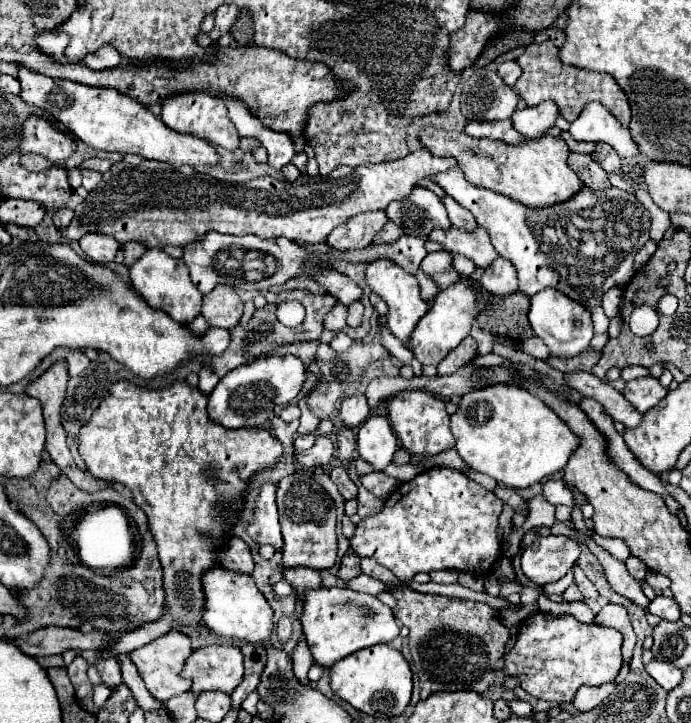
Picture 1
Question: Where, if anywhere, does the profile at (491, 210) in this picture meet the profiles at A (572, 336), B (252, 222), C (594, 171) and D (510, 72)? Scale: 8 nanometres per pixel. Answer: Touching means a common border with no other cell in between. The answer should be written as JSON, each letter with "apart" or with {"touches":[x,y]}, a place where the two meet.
{"A":{"touches":[565,295]},"B":{"touches":[445,171]},"C":{"touches":[597,189]},"D":"apart"}

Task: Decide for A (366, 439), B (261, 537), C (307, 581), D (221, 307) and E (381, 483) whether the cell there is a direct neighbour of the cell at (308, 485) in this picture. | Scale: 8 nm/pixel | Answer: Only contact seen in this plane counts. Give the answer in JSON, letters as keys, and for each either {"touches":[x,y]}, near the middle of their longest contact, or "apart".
{"A":"apart","B":{"touches":[278,518]},"C":{"touches":[303,567]},"D":"apart","E":"apart"}

